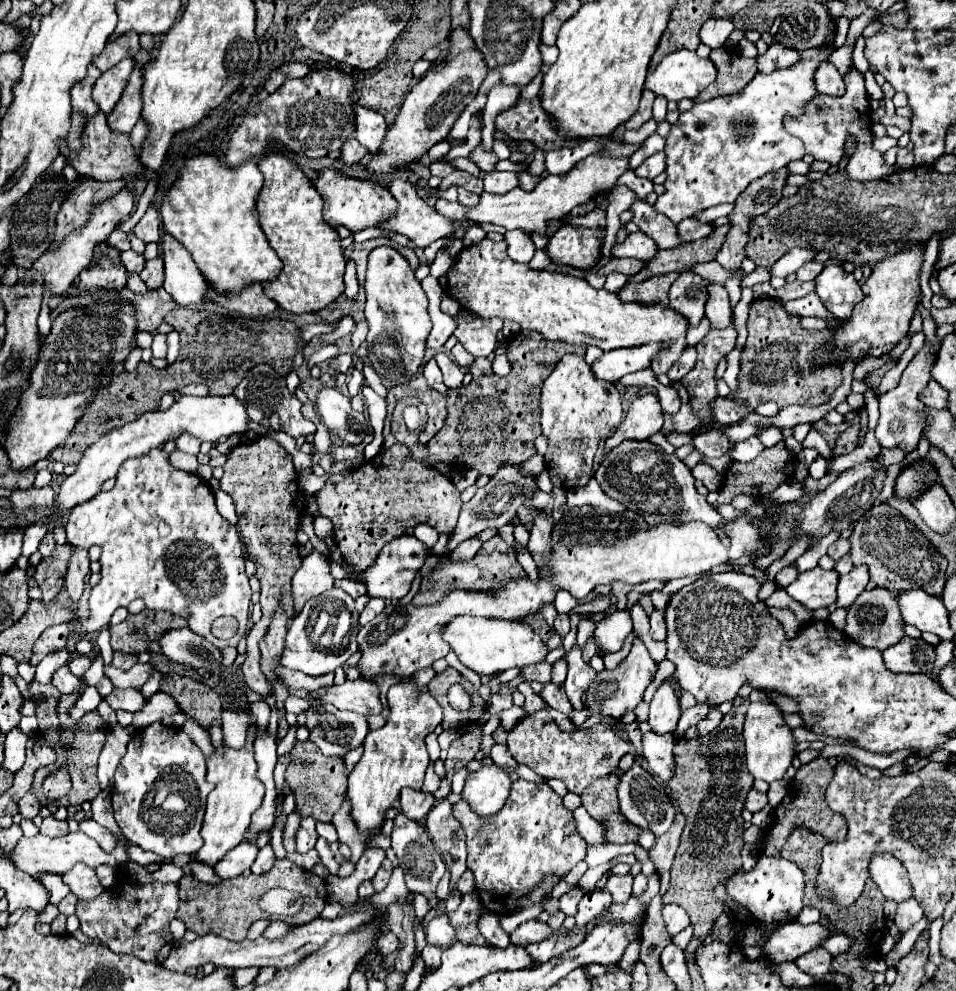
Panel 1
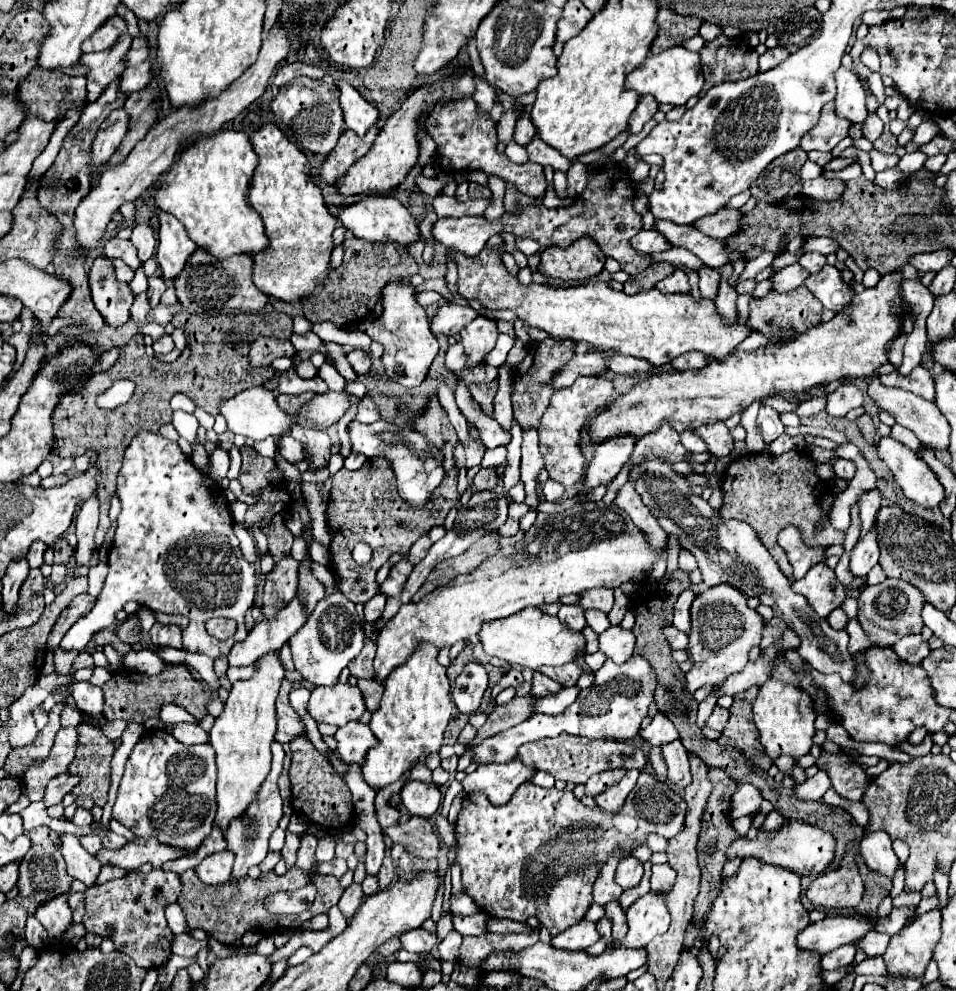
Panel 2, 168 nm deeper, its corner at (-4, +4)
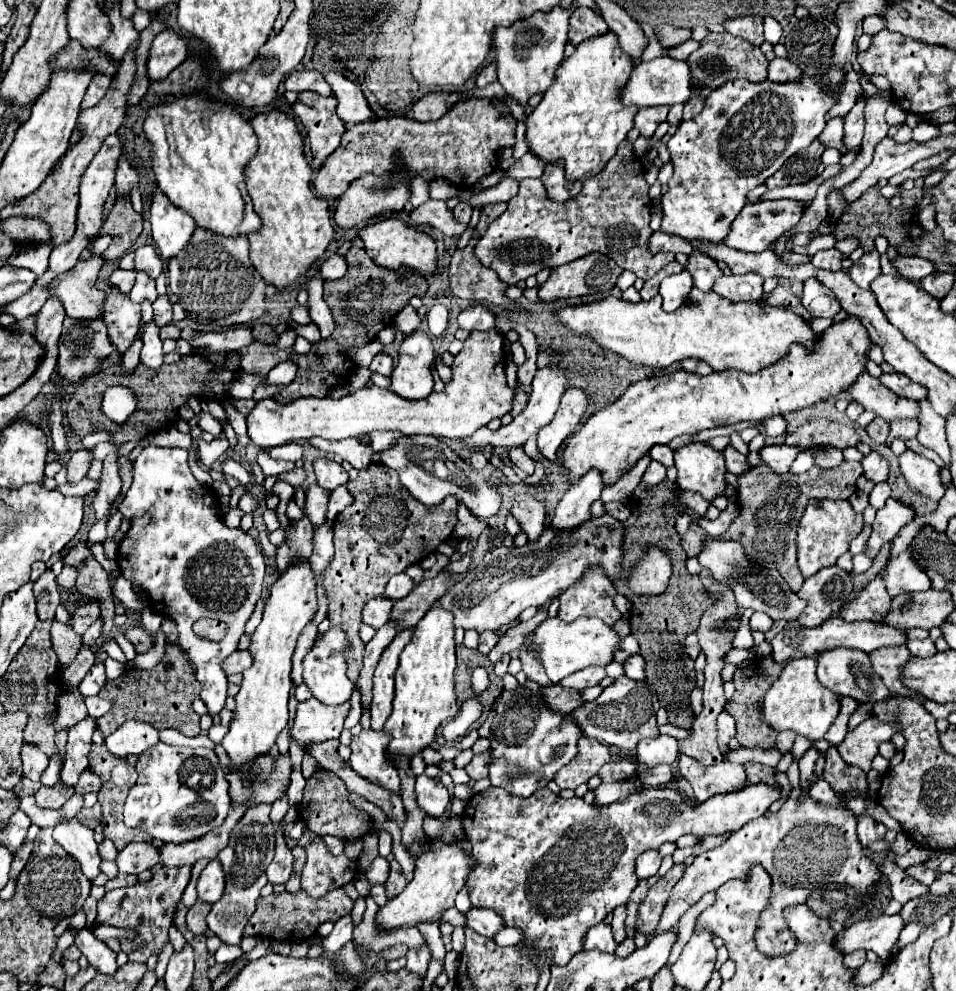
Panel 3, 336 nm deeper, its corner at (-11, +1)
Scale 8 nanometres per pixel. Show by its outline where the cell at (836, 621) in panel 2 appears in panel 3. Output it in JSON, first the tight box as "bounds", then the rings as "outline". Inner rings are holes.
{"bounds":[772,617,906,665],"outline":[[[830,617],[818,629],[808,629],[808,627],[802,627],[798,621],[790,621],[772,641],[772,647],[774,647],[772,659],[774,659],[774,663],[782,665],[782,663],[788,663],[788,661],[802,659],[806,655],[816,655],[816,653],[836,649],[836,647],[852,647],[852,649],[860,649],[864,653],[870,653],[878,647],[904,645],[904,643],[906,643],[904,631],[888,627],[888,625],[878,625],[878,623],[872,623],[872,621],[852,621],[852,623],[848,623],[842,617]]]}

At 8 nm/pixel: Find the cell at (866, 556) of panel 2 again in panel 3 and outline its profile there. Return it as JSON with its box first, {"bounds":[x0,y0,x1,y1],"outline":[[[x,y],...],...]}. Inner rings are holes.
{"bounds":[864,497,914,559],"outline":[[[890,497],[886,501],[886,505],[876,511],[876,519],[872,523],[872,535],[866,543],[864,553],[870,559],[874,559],[878,555],[878,551],[886,543],[890,543],[894,537],[898,537],[900,529],[906,527],[912,519],[914,519],[914,511],[908,505],[904,505],[904,503]]]}

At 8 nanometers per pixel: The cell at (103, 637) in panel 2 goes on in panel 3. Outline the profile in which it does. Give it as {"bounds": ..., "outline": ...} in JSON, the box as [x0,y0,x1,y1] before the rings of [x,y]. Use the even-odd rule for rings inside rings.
{"bounds":[62,543,114,637],"outline":[[[84,543],[74,545],[70,551],[62,555],[64,565],[72,565],[78,571],[76,589],[82,595],[90,595],[100,605],[100,619],[102,619],[102,635],[110,637],[114,629],[114,599],[112,589],[108,583],[108,573],[100,567],[100,563],[94,559],[90,549]]]}

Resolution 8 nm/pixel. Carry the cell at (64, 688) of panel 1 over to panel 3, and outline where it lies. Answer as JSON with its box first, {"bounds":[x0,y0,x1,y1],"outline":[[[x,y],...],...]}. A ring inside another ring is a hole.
{"bounds":[86,697,110,719],"outline":[[[86,697],[86,707],[88,707],[88,715],[98,719],[110,709],[110,701],[104,701],[100,697]]]}

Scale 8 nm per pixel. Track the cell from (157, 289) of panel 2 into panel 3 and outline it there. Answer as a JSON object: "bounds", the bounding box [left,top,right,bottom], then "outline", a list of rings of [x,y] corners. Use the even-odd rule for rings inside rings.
{"bounds":[152,295,172,327],"outline":[[[158,295],[158,299],[152,303],[154,307],[154,321],[158,327],[168,325],[172,321],[172,305],[168,301],[168,295]]]}

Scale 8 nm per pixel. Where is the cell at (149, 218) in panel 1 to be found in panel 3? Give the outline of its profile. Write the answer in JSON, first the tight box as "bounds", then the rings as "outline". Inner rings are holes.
{"bounds":[136,245,164,279],"outline":[[[142,245],[136,249],[136,269],[142,269],[146,271],[152,279],[156,279],[160,275],[160,271],[164,269],[164,263],[160,259],[160,255],[156,253],[154,245]]]}

